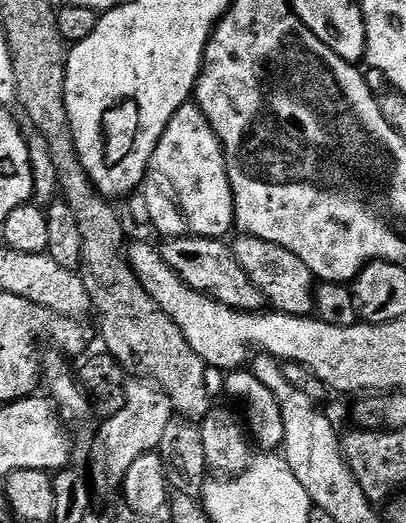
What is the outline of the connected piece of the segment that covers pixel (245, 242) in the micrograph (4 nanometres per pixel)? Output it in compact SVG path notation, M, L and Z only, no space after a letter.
M250 233L237 235L237 238L231 241L231 248L239 267L243 267L243 271L247 271L247 277L251 279L251 283L255 283L255 287L259 287L266 302L276 312L296 317L308 317L314 312L315 278L307 267L307 263L303 263L303 259L299 259L299 255L291 255L291 251L287 251L287 247L267 243L267 239L259 239Z

